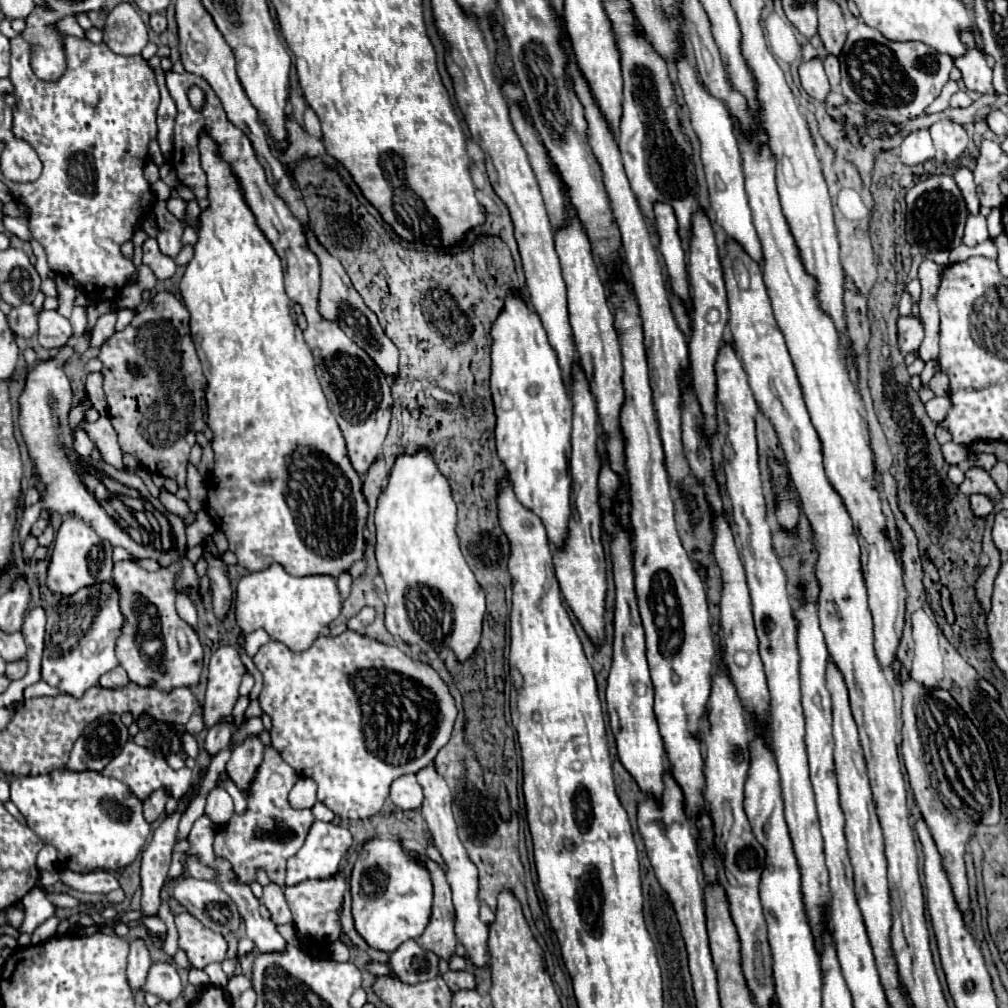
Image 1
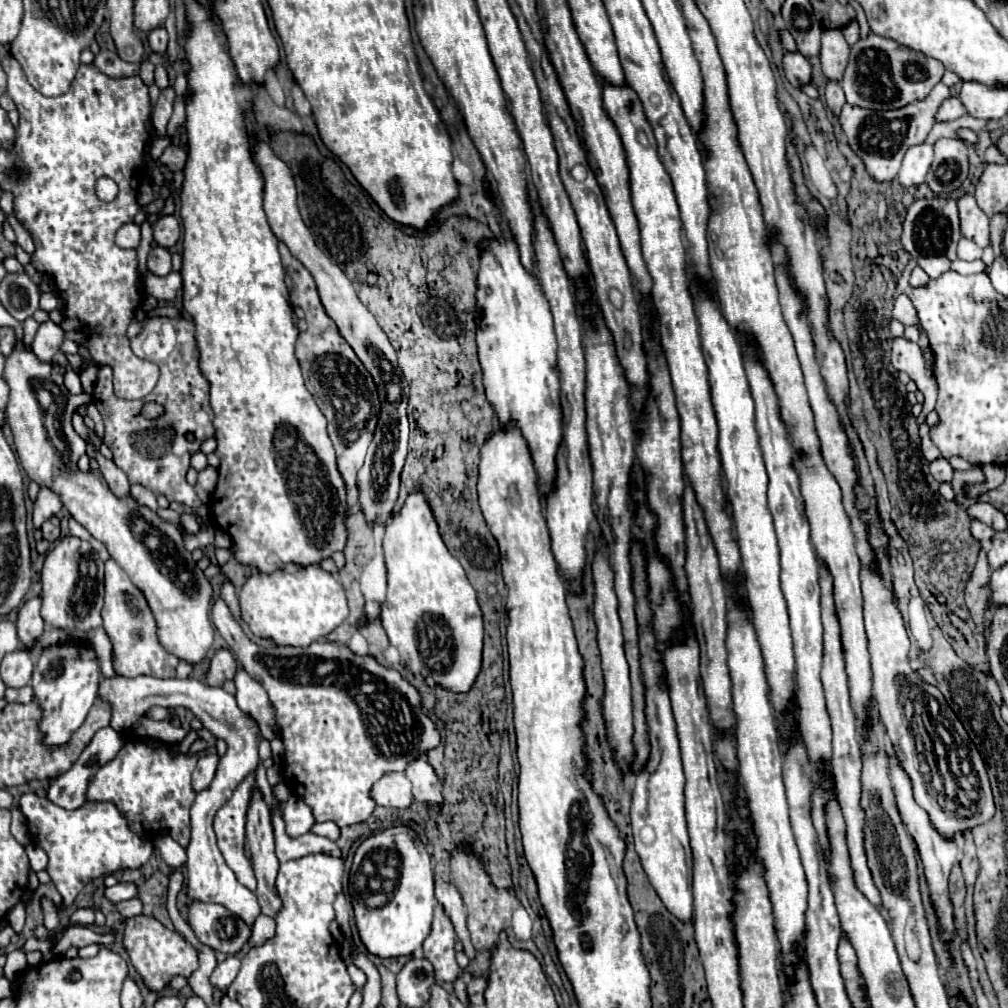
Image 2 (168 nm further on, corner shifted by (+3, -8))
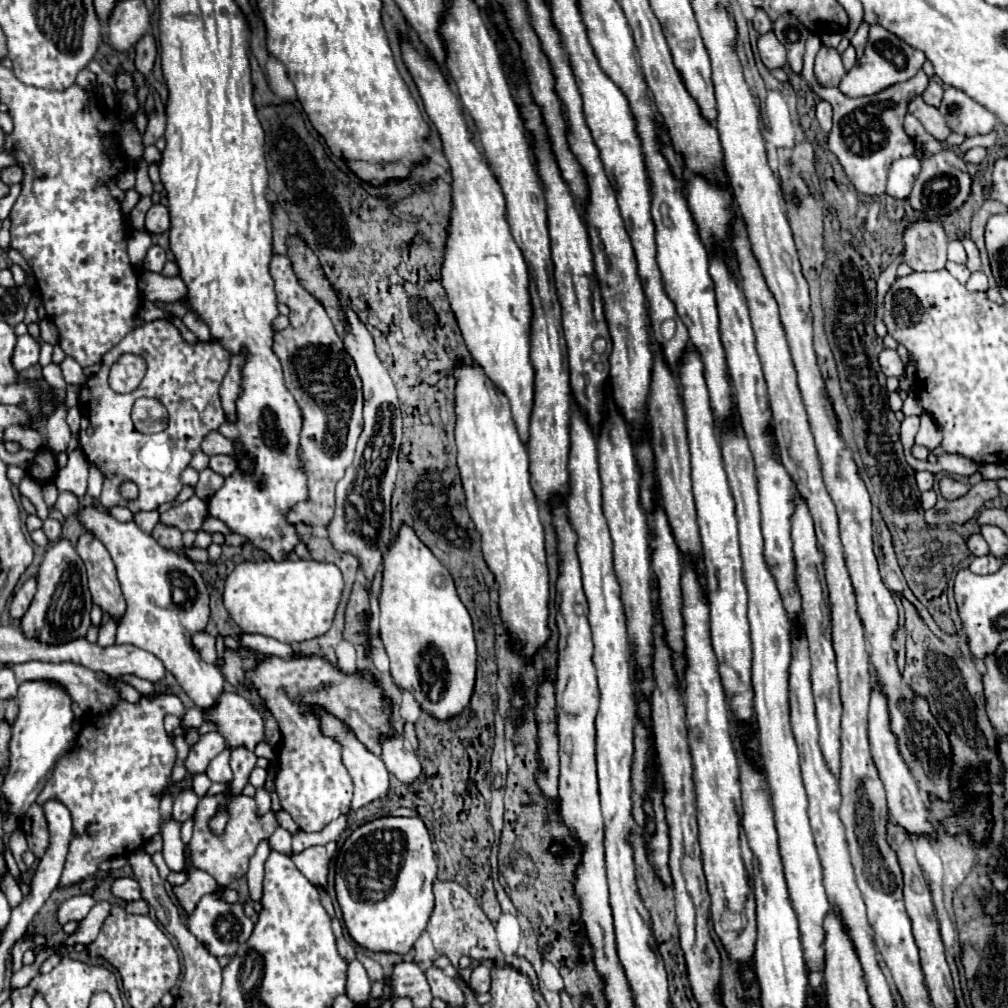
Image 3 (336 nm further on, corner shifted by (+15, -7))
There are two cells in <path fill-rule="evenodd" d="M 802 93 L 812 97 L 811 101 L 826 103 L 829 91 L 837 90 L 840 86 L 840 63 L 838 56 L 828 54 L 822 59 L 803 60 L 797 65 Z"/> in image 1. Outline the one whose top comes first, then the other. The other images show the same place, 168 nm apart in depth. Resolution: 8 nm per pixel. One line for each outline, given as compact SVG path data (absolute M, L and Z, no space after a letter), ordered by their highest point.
M828 54L822 60L823 67L827 78L829 78L829 83L832 90L839 89L840 86L840 63L838 56Z
M822 59L803 60L803 63L797 65L796 69L798 70L803 95L807 93L809 97L812 97L811 101L826 103L825 99L827 99L832 87L825 74Z

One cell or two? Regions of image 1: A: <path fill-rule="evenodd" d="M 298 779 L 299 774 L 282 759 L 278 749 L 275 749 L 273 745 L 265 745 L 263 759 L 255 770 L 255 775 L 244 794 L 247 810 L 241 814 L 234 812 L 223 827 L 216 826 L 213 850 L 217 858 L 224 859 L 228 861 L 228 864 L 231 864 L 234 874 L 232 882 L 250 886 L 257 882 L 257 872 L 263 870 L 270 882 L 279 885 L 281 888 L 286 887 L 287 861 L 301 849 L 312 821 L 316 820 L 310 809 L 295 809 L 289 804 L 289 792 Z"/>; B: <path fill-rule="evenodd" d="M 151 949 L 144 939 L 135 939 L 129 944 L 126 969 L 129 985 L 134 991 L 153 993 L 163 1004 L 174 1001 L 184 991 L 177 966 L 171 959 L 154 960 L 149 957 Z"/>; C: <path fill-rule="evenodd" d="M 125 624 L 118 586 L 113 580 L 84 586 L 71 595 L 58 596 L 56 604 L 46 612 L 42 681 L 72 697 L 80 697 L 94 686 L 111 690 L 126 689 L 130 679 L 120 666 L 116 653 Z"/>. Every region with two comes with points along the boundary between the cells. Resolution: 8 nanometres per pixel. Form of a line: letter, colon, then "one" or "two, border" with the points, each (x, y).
A: one
B: two, border (153, 959), (146, 975), (141, 990)
C: two, border (119, 666), (106, 672), (95, 683), (96, 685)

